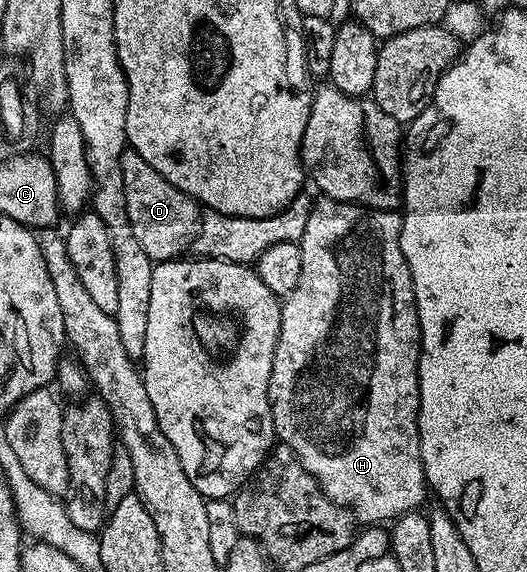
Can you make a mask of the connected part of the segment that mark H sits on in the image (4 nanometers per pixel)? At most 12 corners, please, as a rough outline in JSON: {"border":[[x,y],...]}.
{"border":[[313,201],[276,437],[335,506],[429,497],[401,215]]}

